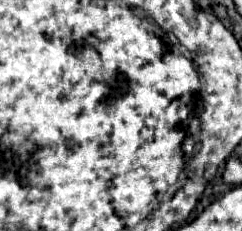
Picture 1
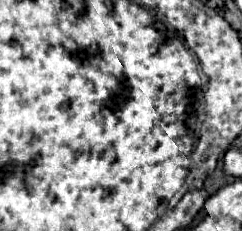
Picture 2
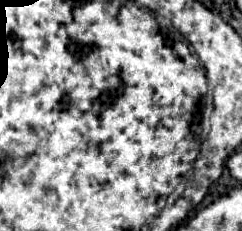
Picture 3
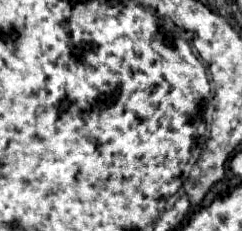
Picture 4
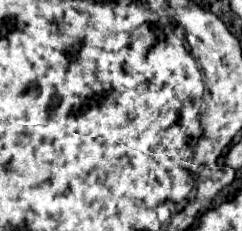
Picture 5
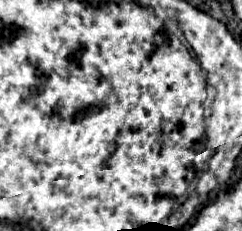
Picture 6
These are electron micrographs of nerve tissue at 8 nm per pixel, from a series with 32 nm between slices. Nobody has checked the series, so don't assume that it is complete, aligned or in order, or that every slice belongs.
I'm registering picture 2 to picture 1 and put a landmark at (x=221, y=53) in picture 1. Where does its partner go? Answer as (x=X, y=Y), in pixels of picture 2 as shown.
(x=218, y=47)

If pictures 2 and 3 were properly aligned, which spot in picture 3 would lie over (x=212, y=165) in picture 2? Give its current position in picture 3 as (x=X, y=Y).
(x=215, y=171)

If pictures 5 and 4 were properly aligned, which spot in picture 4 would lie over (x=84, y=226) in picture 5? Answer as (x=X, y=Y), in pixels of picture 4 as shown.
(x=75, y=223)

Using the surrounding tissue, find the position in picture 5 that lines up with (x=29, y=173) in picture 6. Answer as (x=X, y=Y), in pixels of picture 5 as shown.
(x=45, y=173)

